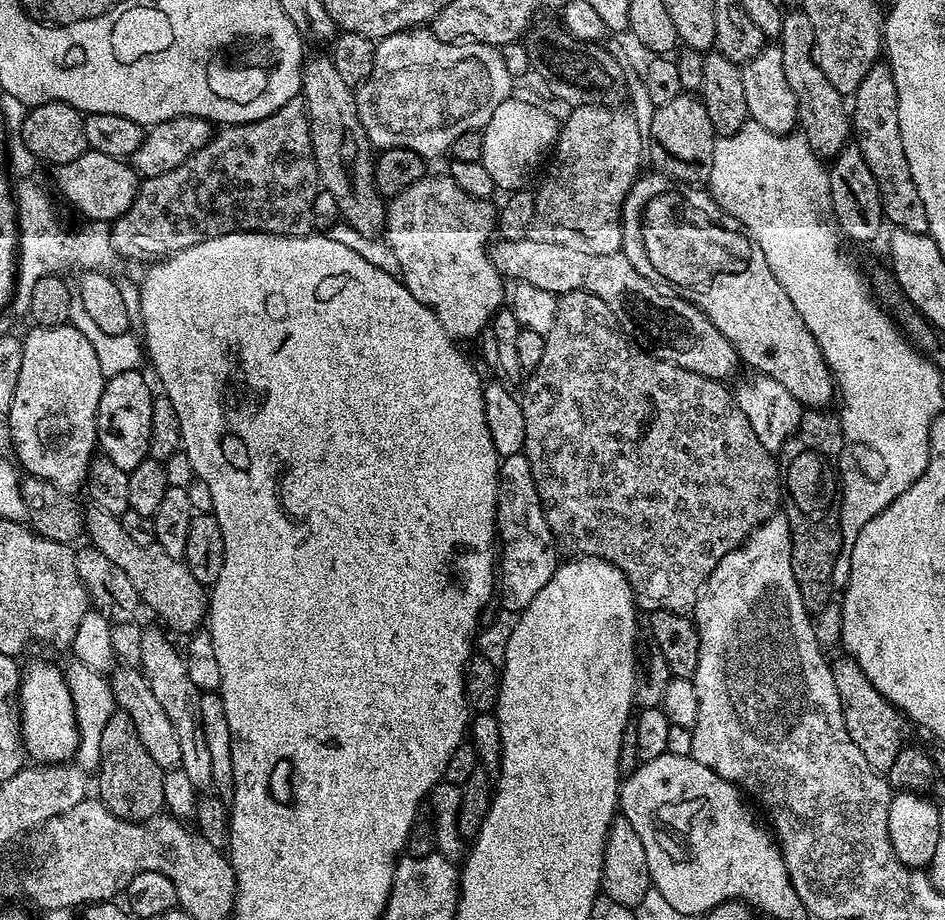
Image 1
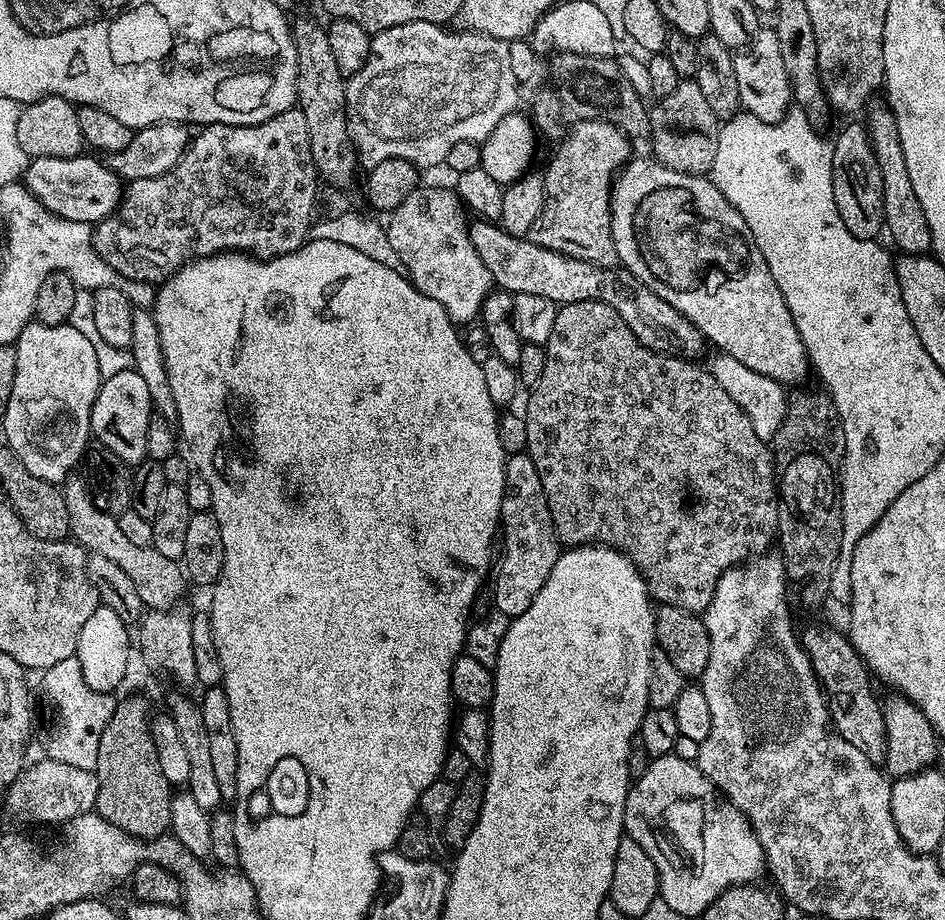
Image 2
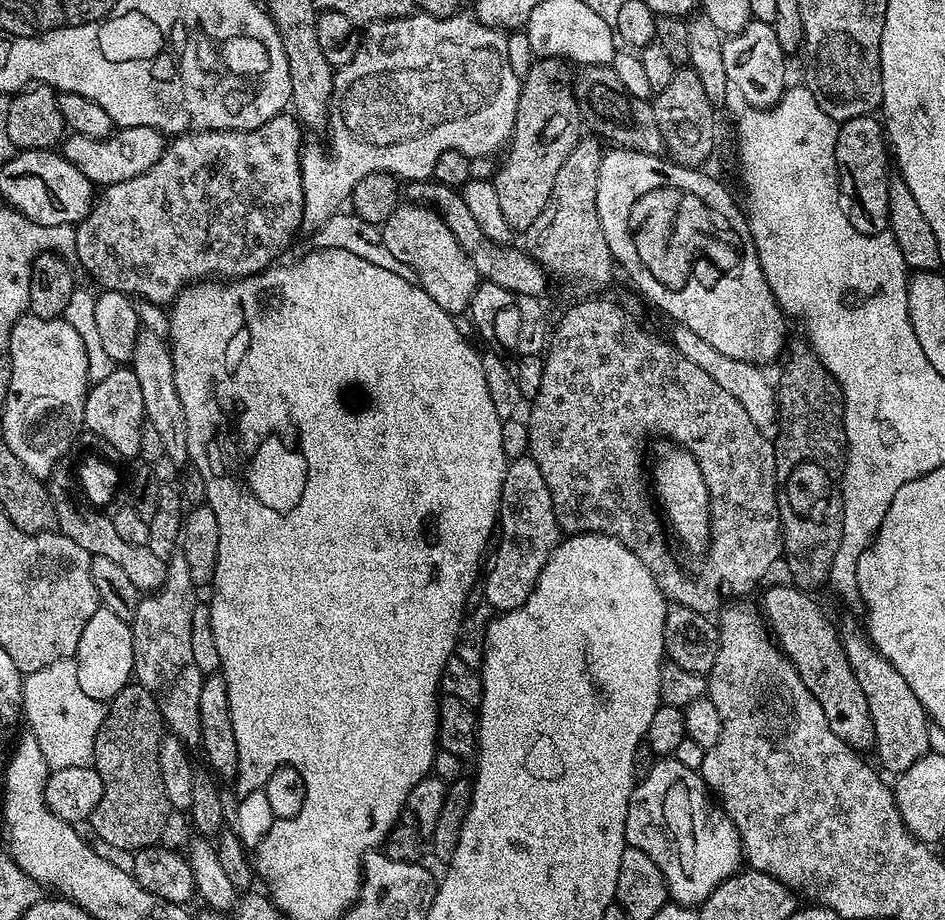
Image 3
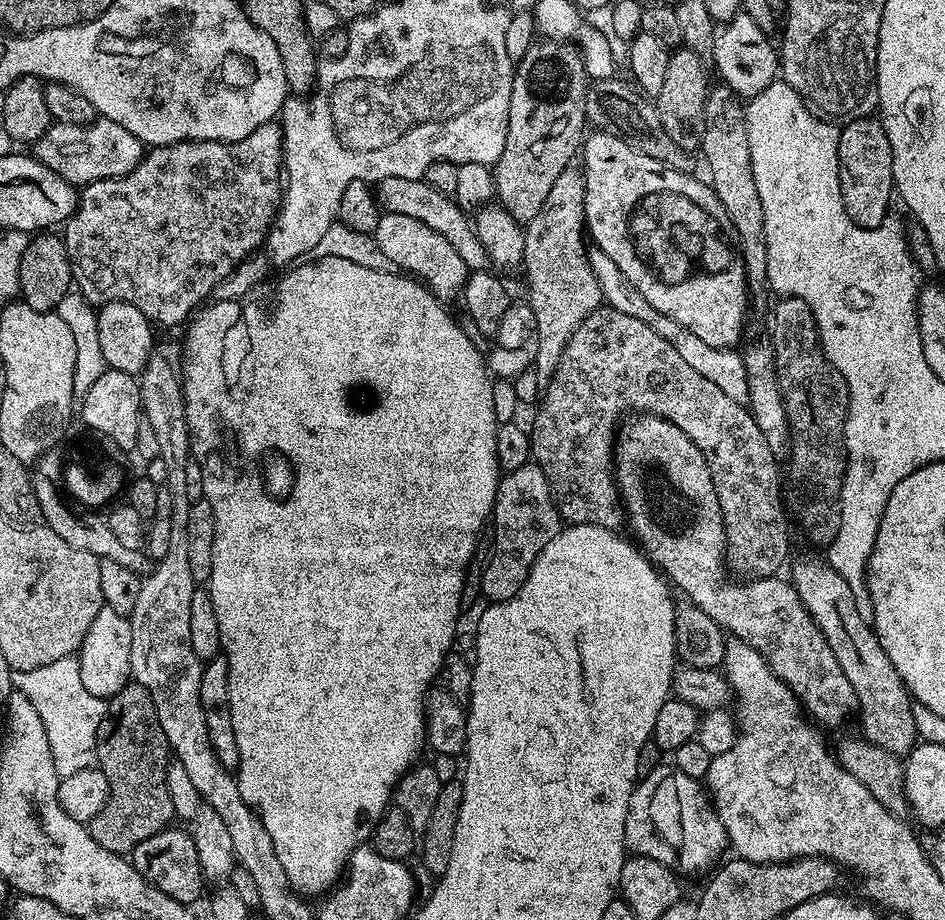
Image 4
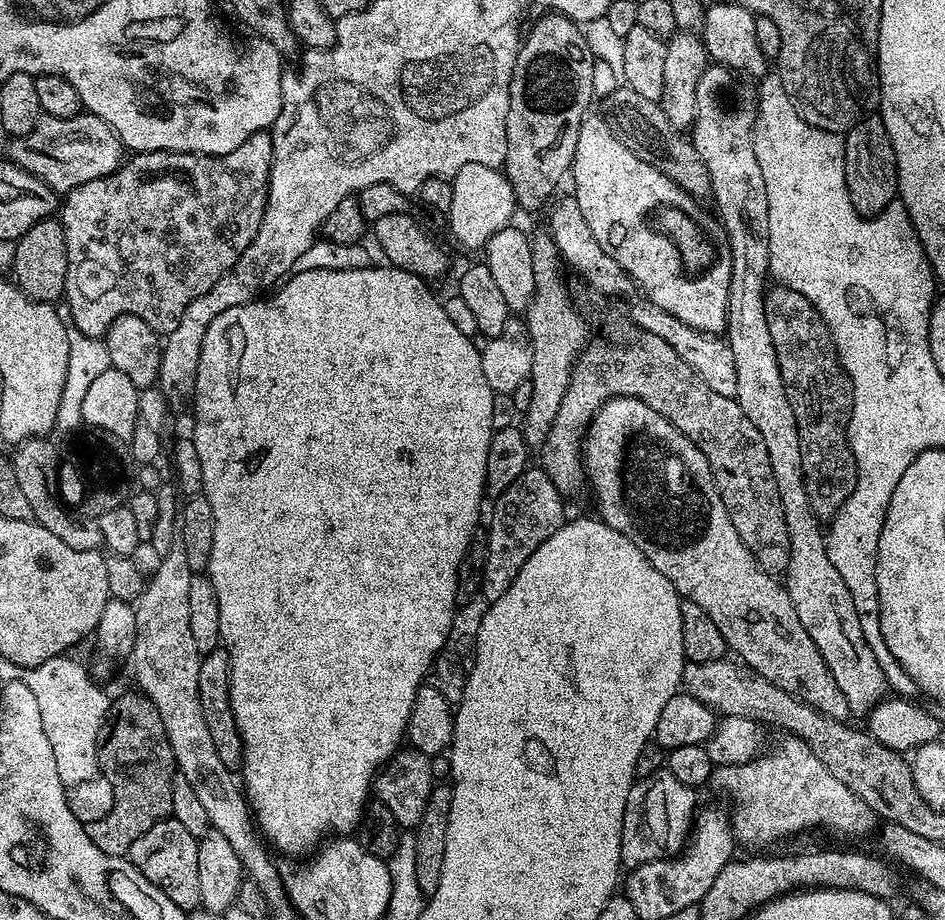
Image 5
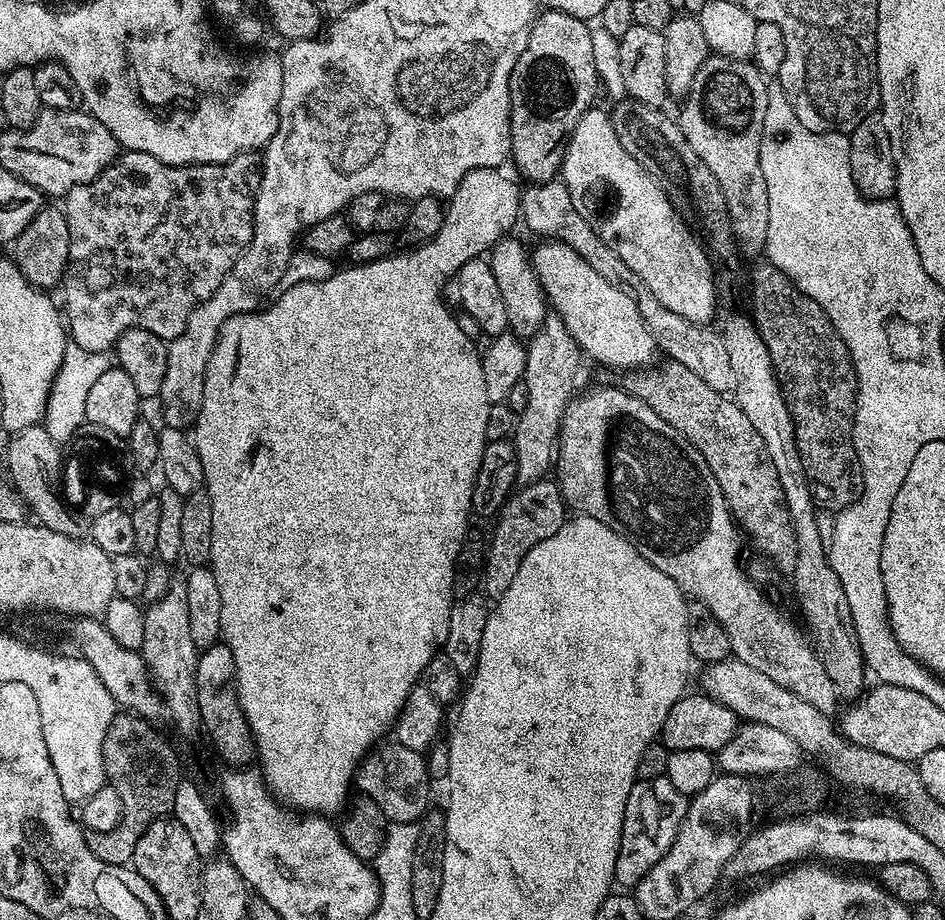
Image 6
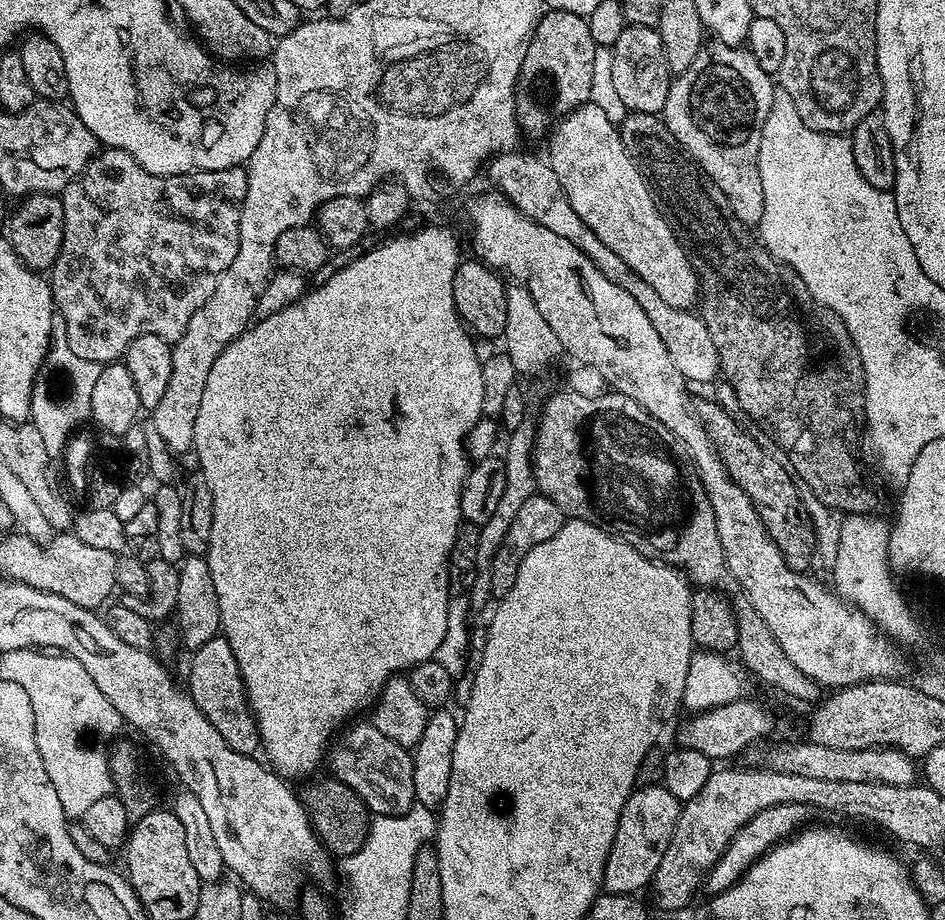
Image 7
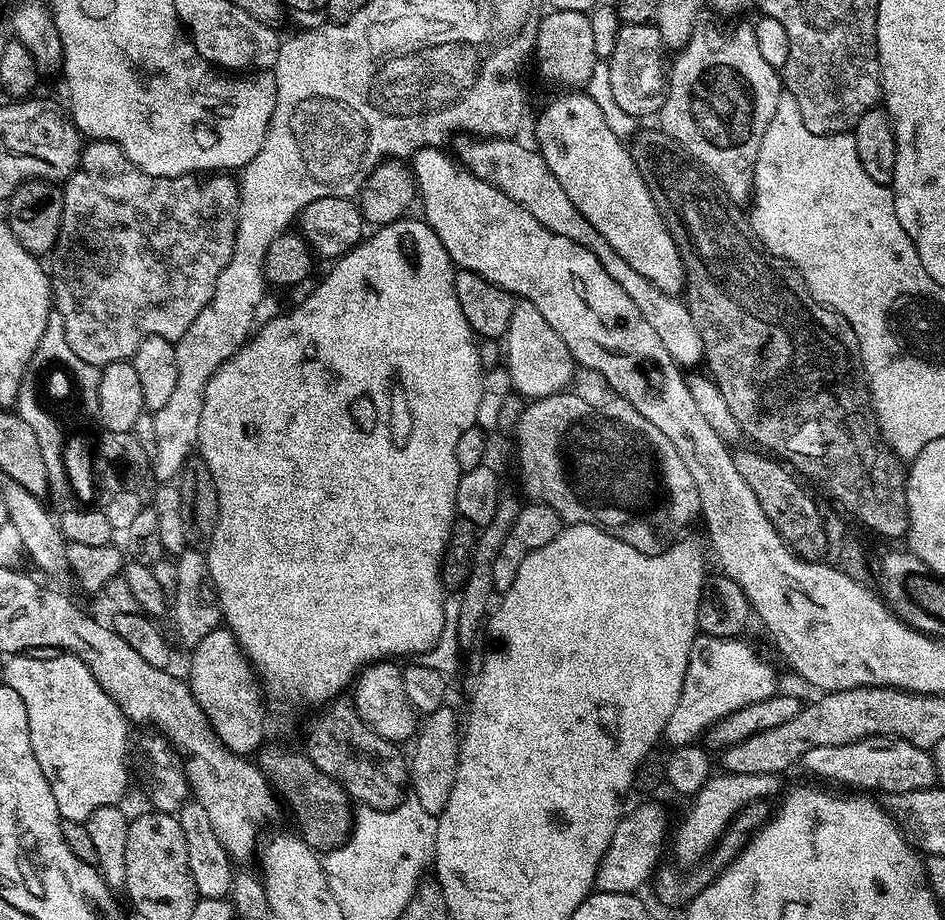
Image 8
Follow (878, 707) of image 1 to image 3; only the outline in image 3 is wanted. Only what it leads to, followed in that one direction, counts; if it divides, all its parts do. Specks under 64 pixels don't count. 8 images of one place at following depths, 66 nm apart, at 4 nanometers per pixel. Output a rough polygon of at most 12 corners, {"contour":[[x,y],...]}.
{"contour":[[809,593],[764,596],[775,643],[851,748],[876,735],[837,625]]}

